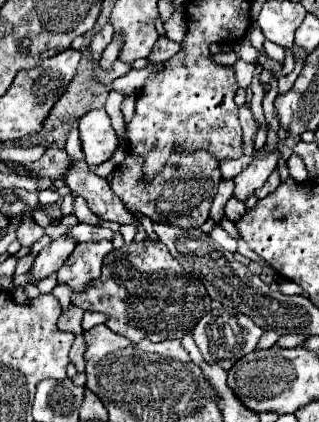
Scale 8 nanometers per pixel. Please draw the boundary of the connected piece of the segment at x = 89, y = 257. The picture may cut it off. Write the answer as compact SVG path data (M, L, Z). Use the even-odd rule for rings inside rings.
M102 240L94 244L78 244L62 264L58 274L58 284L66 284L72 292L84 290L92 280L96 280L102 272L102 260L112 250L112 244Z

